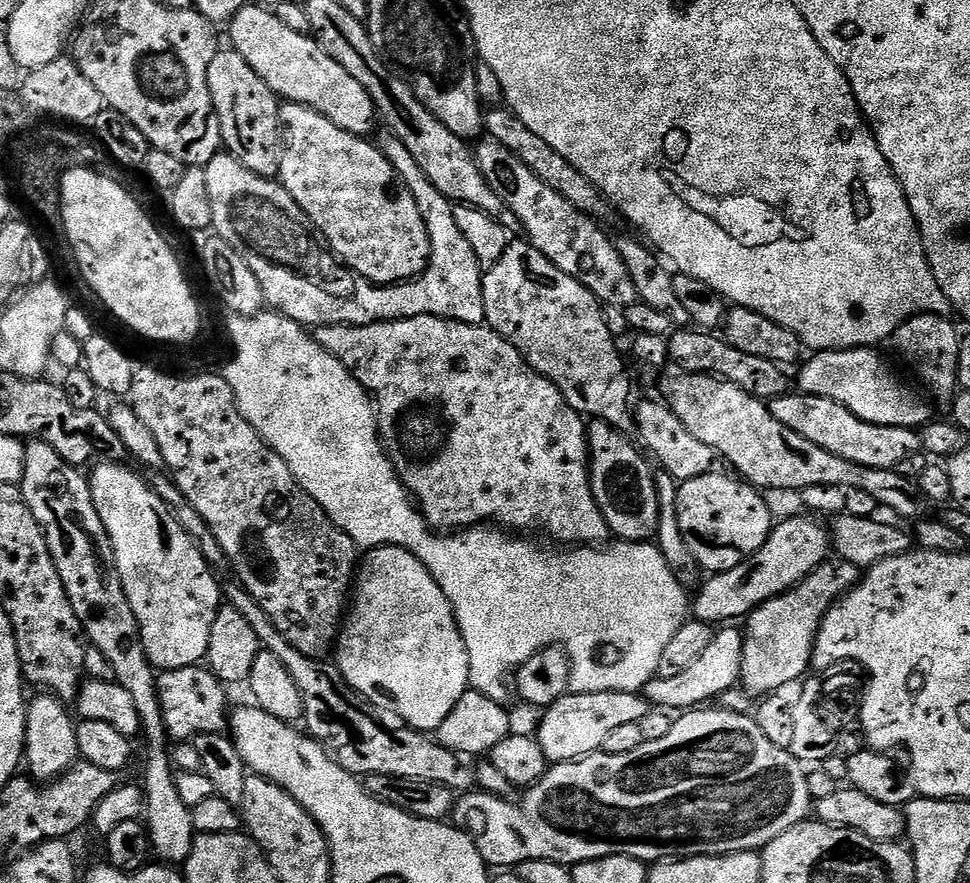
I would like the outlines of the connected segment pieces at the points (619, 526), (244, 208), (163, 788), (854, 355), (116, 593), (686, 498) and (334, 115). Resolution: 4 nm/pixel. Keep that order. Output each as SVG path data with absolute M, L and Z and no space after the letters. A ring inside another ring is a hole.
M589 419L586 437L588 482L592 487L594 502L598 502L602 518L606 518L609 533L624 542L651 541L658 530L658 494L653 465L635 443L632 445L628 441L629 437L625 433L606 422Z
M381 131L378 147L382 155L392 163L400 181L410 190L414 202L418 202L418 210L426 222L426 230L430 238L430 254L428 265L418 276L411 280L401 280L398 284L373 284L371 280L352 271L351 268L338 262L337 257L326 247L323 236L312 225L312 219L304 213L302 206L290 198L290 194L284 185L275 179L254 174L254 170L246 170L238 158L234 158L231 152L221 150L216 153L208 164L203 165L206 174L206 190L210 193L210 214L212 215L212 228L215 235L221 236L234 250L238 250L238 258L254 270L254 278L258 278L258 286L262 286L267 307L280 313L281 316L289 316L301 326L323 326L326 324L377 324L379 320L405 320L415 316L440 316L444 320L456 320L462 325L483 325L484 299L482 298L482 286L484 277L482 265L478 258L474 258L474 250L462 238L462 230L458 230L458 222L454 222L454 204L447 200L422 174L422 166L414 162L410 150L402 146L402 142L391 132Z
M160 748L149 750L148 757L144 760L142 795L144 797L142 816L146 821L155 859L168 866L183 865L192 849L192 841L196 839L198 833L192 824L192 809L186 806L186 802L182 802L178 794L172 757L165 749L164 752Z
M842 348L809 355L812 357L799 365L799 391L805 396L830 398L858 418L878 426L916 430L927 424L930 419L927 406L916 400L915 394L884 365L883 358L876 352L879 351L872 348Z
M32 438L27 441L24 450L24 476L18 487L24 496L26 506L30 506L34 518L44 529L50 558L54 558L58 578L62 578L62 586L66 586L66 598L70 598L70 606L74 606L74 614L78 614L82 622L85 637L90 641L91 647L102 650L102 654L106 654L110 666L114 666L115 683L120 684L122 690L128 691L130 698L134 698L134 710L138 710L143 739L165 739L164 708L160 705L160 695L156 689L158 672L152 667L151 662L148 661L148 655L144 652L140 627L134 618L134 610L126 598L126 590L120 581L108 531L106 526L102 526L102 518L98 518L98 510L94 506L89 477L85 473L83 476L80 472L83 471L77 465L65 462L58 454L58 450L54 450L54 446Z
M713 470L705 476L683 481L676 489L682 538L697 565L708 574L725 572L741 564L747 556L753 556L774 527L772 512L760 497L763 495L747 480L732 476Z
M245 6L238 10L227 25L232 35L231 47L246 58L258 78L262 78L262 82L266 82L277 97L294 104L305 104L307 108L330 118L334 126L355 136L367 137L372 123L377 123L378 113L370 94L362 90L362 82L350 78L350 74L346 74L346 70L334 62L334 58L330 58L330 54L326 54L324 47L311 35L291 28L276 15L275 11L263 6Z

